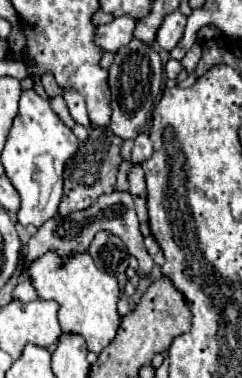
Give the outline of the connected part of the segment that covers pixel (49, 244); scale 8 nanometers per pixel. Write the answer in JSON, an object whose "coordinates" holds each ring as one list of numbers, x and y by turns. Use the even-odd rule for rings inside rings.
{"coordinates":[[114,191,110,195,102,195,96,205,84,209,84,211,74,211,72,215,68,217,52,217,48,219,42,227,38,227,38,231,30,237,28,245,26,245,26,261,32,261,36,257,40,257,44,251,56,251,58,255,70,255,70,253,76,253,76,251,88,251,88,245,92,241,92,237,106,229,106,231,114,231,114,235,118,235,130,255,134,255,140,263,140,273,150,277,152,273,152,267,154,267,154,261,152,257,148,255,148,251,144,249,144,237,138,229,140,221,136,217,136,211,134,211,134,197,130,195,130,191]]}

